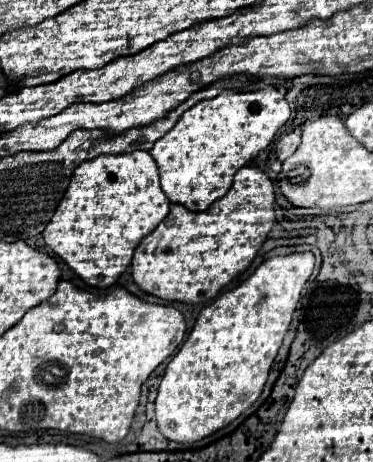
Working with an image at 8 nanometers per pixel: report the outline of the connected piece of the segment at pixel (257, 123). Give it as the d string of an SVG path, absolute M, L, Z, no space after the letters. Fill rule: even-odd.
M266 86L248 92L222 90L216 98L198 102L196 106L186 110L176 122L176 126L166 136L162 136L150 150L152 158L158 162L160 168L162 190L166 192L170 202L182 204L192 212L208 210L210 204L220 200L230 190L234 174L250 160L254 160L260 150L266 150L270 146L276 132L288 122L288 118L290 118L290 108L284 98L284 90L276 90L276 86Z

